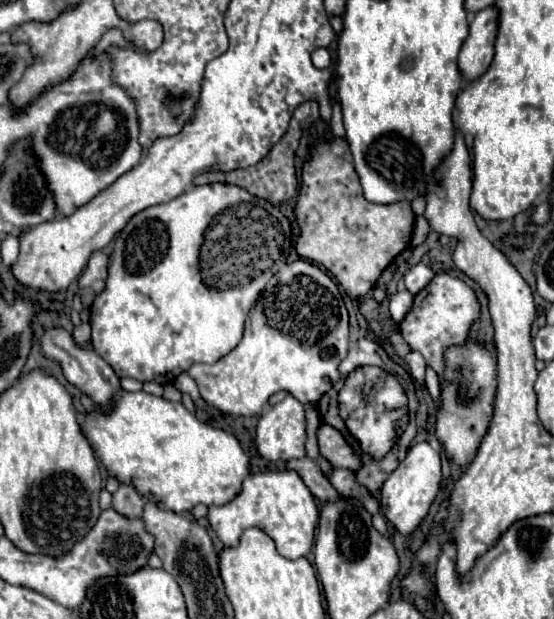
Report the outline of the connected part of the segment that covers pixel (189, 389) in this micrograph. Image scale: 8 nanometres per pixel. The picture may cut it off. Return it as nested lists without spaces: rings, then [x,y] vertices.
[[[180,373],[178,377],[176,377],[176,381],[174,381],[174,385],[176,385],[176,389],[180,389],[180,391],[184,391],[184,393],[188,393],[194,401],[200,397],[200,393],[198,393],[198,387],[196,387],[196,381],[188,375],[188,373]]]

